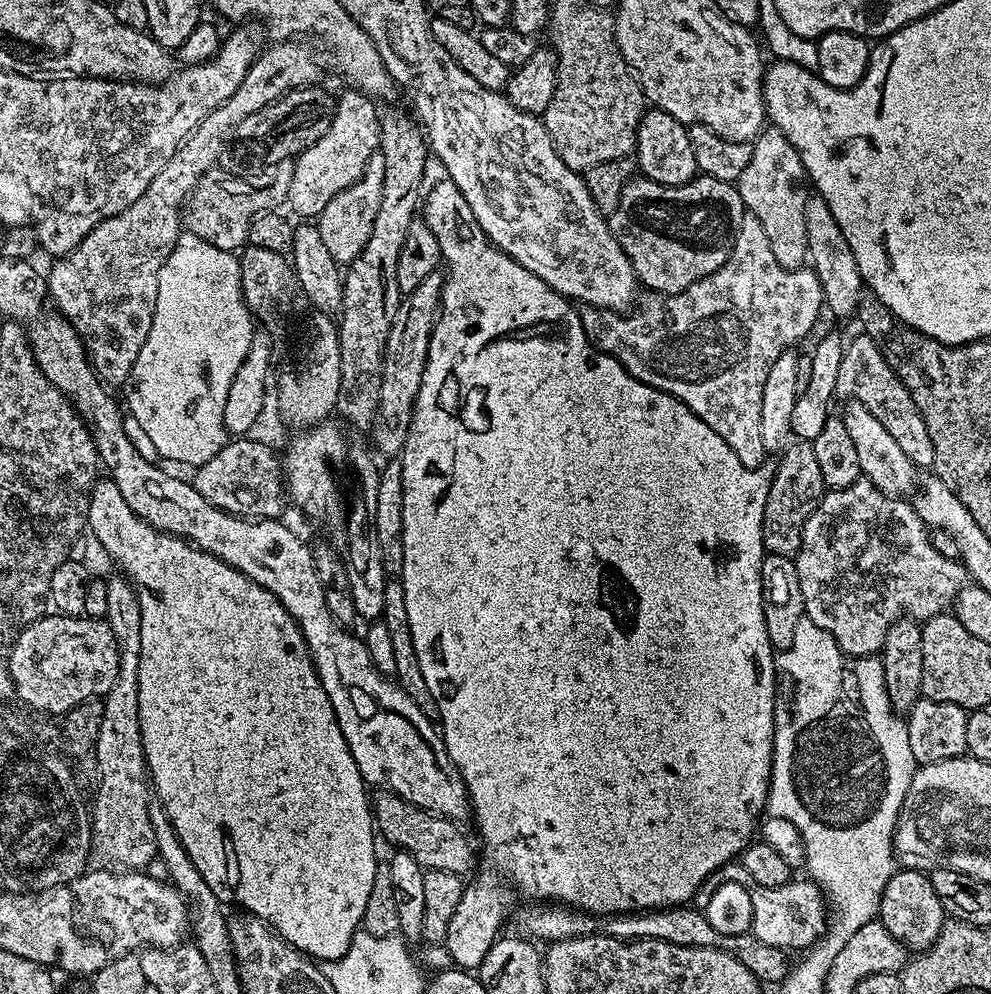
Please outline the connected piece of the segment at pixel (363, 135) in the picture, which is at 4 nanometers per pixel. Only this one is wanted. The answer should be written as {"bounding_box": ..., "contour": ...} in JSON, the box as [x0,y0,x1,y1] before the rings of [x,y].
{"bounding_box":[286,91,381,217],"contour":[[[347,91],[339,93],[330,130],[326,130],[326,134],[322,134],[314,146],[295,157],[296,165],[286,204],[297,212],[297,217],[319,217],[320,212],[326,210],[326,202],[330,202],[334,194],[342,194],[342,190],[346,190],[362,176],[366,162],[379,149],[381,113],[376,112],[377,101],[365,92]]]}

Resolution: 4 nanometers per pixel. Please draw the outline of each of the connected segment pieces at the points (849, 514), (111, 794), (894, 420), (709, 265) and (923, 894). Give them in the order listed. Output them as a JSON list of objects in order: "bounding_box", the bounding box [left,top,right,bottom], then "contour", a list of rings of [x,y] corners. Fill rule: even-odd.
[{"bounding_box":[794,478,970,656],"contour":[[[861,478],[846,486],[842,490],[825,491],[824,497],[818,502],[818,506],[806,518],[806,526],[802,530],[802,546],[797,550],[794,561],[796,563],[798,583],[802,590],[802,599],[805,603],[804,615],[814,626],[826,630],[838,642],[838,646],[848,656],[876,656],[881,651],[886,642],[886,634],[890,626],[904,617],[911,617],[917,622],[929,620],[940,612],[948,612],[955,605],[956,596],[969,583],[970,577],[968,569],[964,567],[960,560],[942,558],[938,550],[934,550],[929,529],[918,518],[915,507],[903,499],[892,499],[886,494],[879,492],[868,479]]]},{"bounding_box":[90,578,157,870],"contour":[[[114,578],[108,580],[108,614],[107,622],[112,627],[112,633],[116,639],[116,646],[120,649],[120,676],[114,678],[114,684],[110,686],[110,690],[102,697],[104,709],[102,710],[102,722],[98,726],[98,734],[96,735],[96,742],[94,745],[94,756],[96,752],[96,772],[100,777],[96,780],[96,801],[91,801],[90,804],[90,825],[92,829],[91,847],[96,848],[108,860],[113,860],[113,865],[119,866],[124,870],[144,870],[149,866],[151,860],[157,859],[156,855],[156,839],[154,838],[154,826],[150,822],[150,810],[148,805],[150,803],[150,777],[148,774],[148,764],[144,760],[144,751],[142,750],[142,740],[140,738],[140,723],[138,722],[138,658],[140,657],[140,607],[136,601],[136,593],[133,585],[127,579]]]},{"bounding_box":[835,334,934,469],"contour":[[[857,334],[852,341],[848,340],[844,344],[835,395],[840,398],[846,396],[849,401],[861,403],[870,414],[874,414],[879,422],[882,422],[882,426],[890,432],[899,449],[917,469],[931,469],[934,462],[934,442],[930,442],[930,430],[926,430],[926,422],[922,422],[922,414],[918,406],[914,406],[910,390],[902,386],[898,374],[890,370],[886,358],[882,358],[882,350],[869,336]]]},{"bounding_box":[607,174,746,296],"contour":[[[697,174],[682,186],[662,186],[643,178],[630,179],[618,198],[617,209],[607,221],[618,246],[622,246],[626,258],[630,258],[637,281],[643,287],[645,284],[648,292],[669,296],[694,286],[694,282],[714,274],[714,270],[728,261],[745,215],[746,209],[735,183]]]},{"bounding_box":[878,867,946,954],"contour":[[[903,867],[893,872],[890,882],[886,882],[886,890],[882,890],[878,919],[882,926],[886,926],[886,930],[890,930],[890,934],[894,934],[894,938],[898,938],[898,942],[902,942],[913,953],[919,954],[929,948],[938,938],[946,919],[931,875]]]}]

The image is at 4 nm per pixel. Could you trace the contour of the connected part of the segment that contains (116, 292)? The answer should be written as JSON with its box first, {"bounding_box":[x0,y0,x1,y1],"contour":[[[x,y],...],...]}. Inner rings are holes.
{"bounding_box":[46,38,321,385],"contour":[[[296,38],[281,40],[268,46],[272,48],[266,49],[265,52],[261,51],[252,61],[246,78],[242,78],[242,86],[238,86],[238,90],[234,90],[234,94],[230,94],[230,98],[226,98],[226,102],[222,102],[222,106],[218,106],[213,112],[206,114],[206,118],[202,118],[200,125],[184,139],[182,146],[178,146],[178,150],[174,150],[174,158],[170,158],[170,162],[166,162],[166,166],[162,166],[162,170],[154,178],[154,182],[150,182],[150,186],[146,186],[142,198],[138,198],[138,202],[133,202],[131,206],[126,206],[126,210],[122,210],[118,214],[106,218],[98,226],[94,226],[94,230],[90,230],[90,234],[86,234],[86,238],[82,238],[79,246],[69,252],[67,256],[59,257],[52,262],[53,266],[46,274],[46,290],[49,299],[56,302],[57,311],[65,319],[73,322],[84,320],[82,334],[85,351],[96,375],[105,385],[127,385],[128,375],[132,372],[134,362],[137,361],[138,353],[142,350],[142,345],[146,342],[146,337],[150,332],[150,326],[153,324],[153,314],[158,296],[158,274],[180,237],[184,204],[202,177],[211,168],[219,165],[220,155],[223,154],[224,146],[232,137],[232,132],[238,126],[238,122],[246,122],[246,118],[250,118],[250,114],[270,106],[287,92],[292,92],[296,88],[311,88],[321,83],[320,68],[316,65],[311,50],[300,43],[304,42]]]}

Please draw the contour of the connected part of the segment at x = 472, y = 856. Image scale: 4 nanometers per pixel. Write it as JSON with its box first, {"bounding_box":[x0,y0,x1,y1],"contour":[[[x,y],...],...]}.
{"bounding_box":[370,790,477,878],"contour":[[[380,790],[375,794],[377,796],[374,796],[370,804],[374,824],[379,835],[383,839],[385,836],[393,844],[393,849],[410,853],[426,870],[446,870],[461,878],[467,877],[466,874],[472,867],[477,867],[477,849],[475,852],[471,842],[460,833],[461,825],[457,821],[447,820],[445,816],[435,816],[432,812],[422,810],[391,790]]]}

